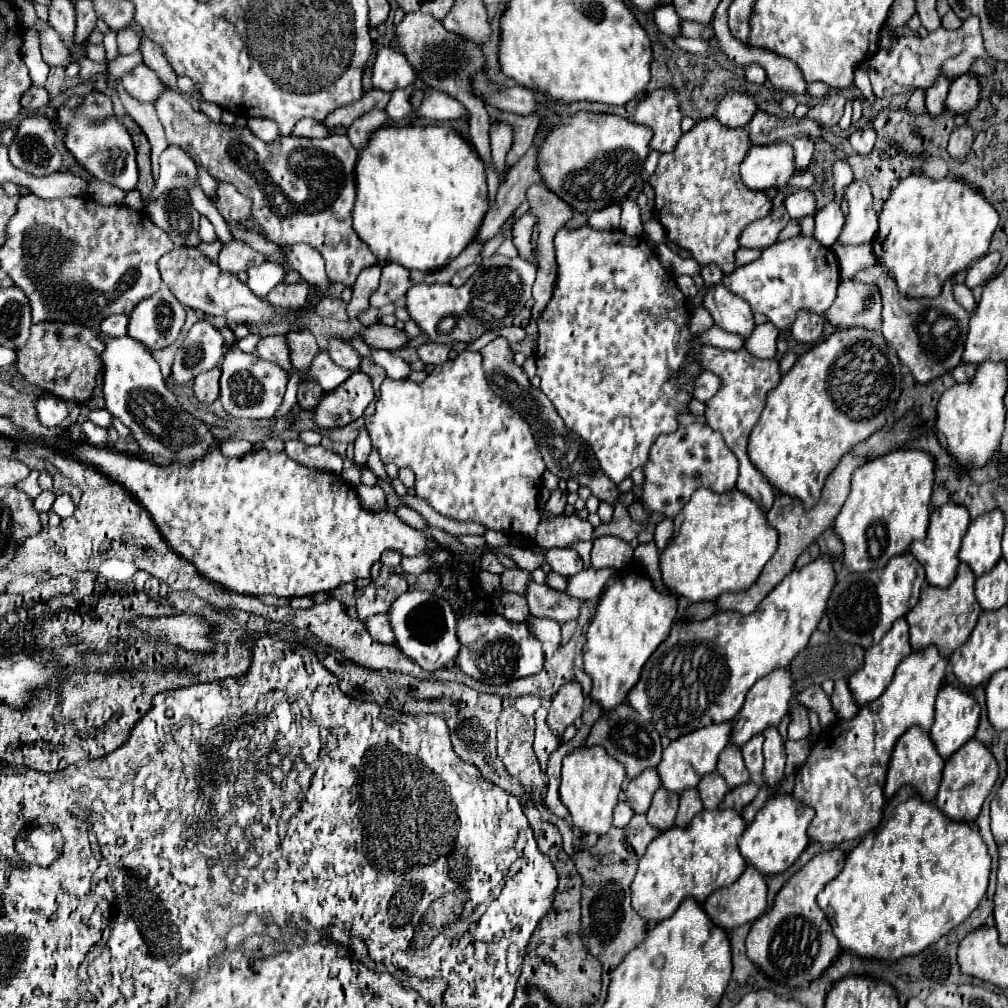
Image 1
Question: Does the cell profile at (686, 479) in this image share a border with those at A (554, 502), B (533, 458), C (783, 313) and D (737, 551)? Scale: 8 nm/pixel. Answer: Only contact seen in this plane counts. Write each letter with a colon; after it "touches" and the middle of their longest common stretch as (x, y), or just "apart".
A: apart
B: apart
C: apart
D: touches (709, 488)

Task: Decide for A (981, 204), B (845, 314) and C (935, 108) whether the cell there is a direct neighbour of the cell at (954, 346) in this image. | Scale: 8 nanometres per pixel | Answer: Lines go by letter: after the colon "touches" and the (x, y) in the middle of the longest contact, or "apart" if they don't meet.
A: touches (919, 297)
B: touches (881, 302)
C: apart

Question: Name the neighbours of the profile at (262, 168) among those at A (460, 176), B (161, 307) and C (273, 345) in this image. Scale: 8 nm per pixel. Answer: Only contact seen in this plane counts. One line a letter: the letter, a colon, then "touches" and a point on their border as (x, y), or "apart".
A: touches (352, 210)
B: apart
C: apart

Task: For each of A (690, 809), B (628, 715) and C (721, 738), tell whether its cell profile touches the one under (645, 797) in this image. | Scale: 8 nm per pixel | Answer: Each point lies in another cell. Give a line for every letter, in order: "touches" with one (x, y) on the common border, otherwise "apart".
A: apart
B: touches (641, 773)
C: touches (659, 776)

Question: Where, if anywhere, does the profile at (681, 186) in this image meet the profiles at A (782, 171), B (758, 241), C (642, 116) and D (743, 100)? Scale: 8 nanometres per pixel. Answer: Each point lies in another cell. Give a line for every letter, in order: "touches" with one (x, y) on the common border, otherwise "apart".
A: touches (740, 164)
B: touches (751, 223)
C: touches (674, 146)
D: touches (728, 125)

